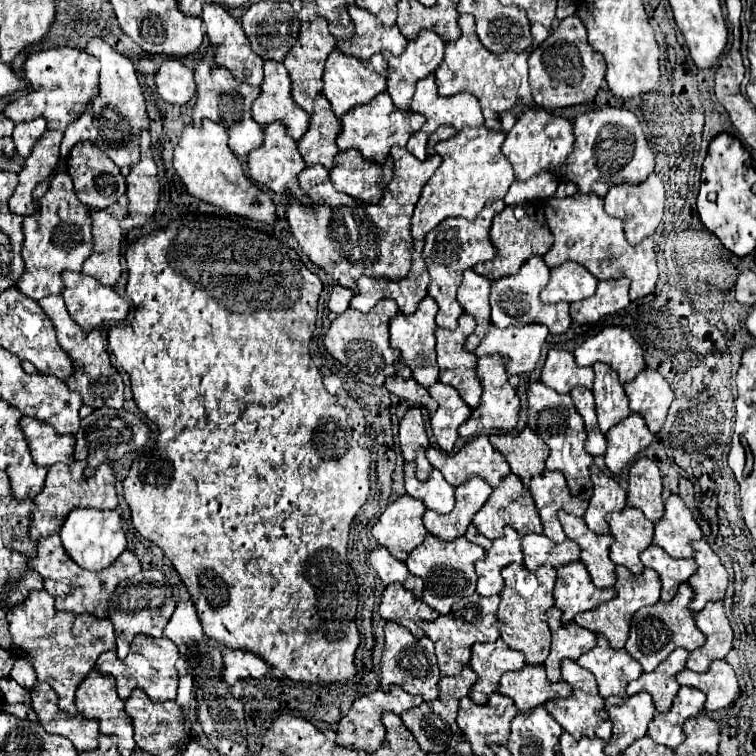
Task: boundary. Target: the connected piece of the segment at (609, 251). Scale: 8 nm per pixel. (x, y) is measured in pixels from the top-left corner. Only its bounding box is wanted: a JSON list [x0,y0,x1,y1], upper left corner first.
[544,193,658,299]

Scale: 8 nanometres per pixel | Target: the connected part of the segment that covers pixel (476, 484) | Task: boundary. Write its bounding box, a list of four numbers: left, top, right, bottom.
[424,475,492,541]

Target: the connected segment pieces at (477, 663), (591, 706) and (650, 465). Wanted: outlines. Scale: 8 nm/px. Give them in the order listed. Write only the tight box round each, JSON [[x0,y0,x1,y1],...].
[[470,639,524,703],[546,659,612,739],[628,457,664,521]]

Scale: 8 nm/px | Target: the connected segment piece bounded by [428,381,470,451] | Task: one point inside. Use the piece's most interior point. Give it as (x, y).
(451, 412)

